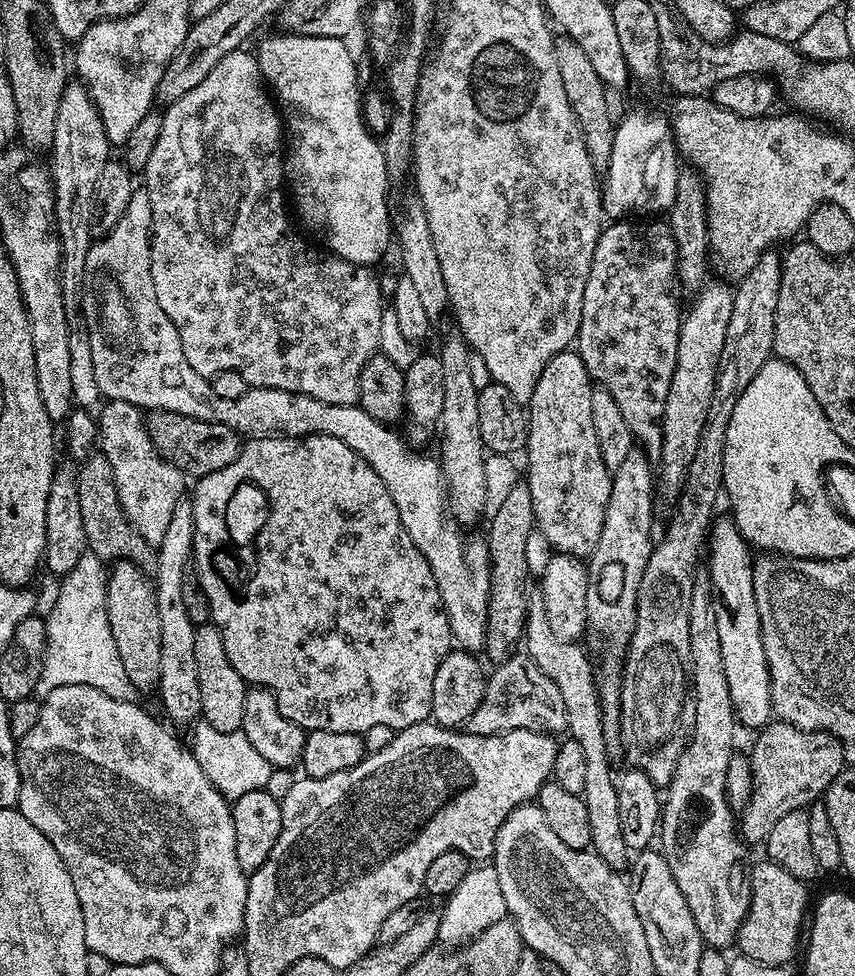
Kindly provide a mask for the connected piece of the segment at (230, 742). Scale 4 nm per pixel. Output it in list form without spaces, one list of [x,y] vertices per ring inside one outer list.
[[[203,722],[197,723],[191,732],[190,747],[194,758],[198,766],[202,766],[206,778],[210,778],[210,782],[223,794],[225,800],[231,802],[242,798],[242,794],[250,794],[250,790],[269,787],[268,783],[274,775],[272,764],[266,762],[266,758],[262,758],[262,754],[258,754],[254,746],[250,746],[243,732],[214,730],[214,726]]]

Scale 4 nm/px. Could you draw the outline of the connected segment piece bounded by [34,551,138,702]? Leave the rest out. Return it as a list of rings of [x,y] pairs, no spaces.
[[[86,551],[82,554],[82,558],[78,558],[78,566],[74,566],[74,570],[70,570],[70,574],[63,577],[59,581],[60,593],[56,596],[56,601],[52,604],[52,609],[46,612],[46,650],[44,651],[44,665],[42,666],[42,674],[36,683],[35,699],[44,701],[50,694],[50,690],[54,690],[58,686],[78,686],[85,684],[86,686],[94,686],[94,690],[102,690],[102,694],[110,694],[110,698],[118,698],[119,700],[135,701],[138,696],[138,689],[132,685],[130,678],[126,678],[126,669],[122,666],[122,658],[118,658],[118,646],[114,646],[114,634],[110,634],[110,622],[106,614],[106,606],[104,605],[104,595],[106,594],[106,586],[108,585],[108,572],[106,571],[105,561],[99,560],[94,553]]]

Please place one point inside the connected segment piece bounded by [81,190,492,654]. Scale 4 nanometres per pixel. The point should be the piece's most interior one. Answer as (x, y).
(137, 355)

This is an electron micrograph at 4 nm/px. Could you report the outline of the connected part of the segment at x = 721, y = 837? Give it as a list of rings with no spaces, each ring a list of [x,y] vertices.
[[[697,571],[694,578],[694,590],[690,594],[690,735],[684,745],[684,752],[680,755],[678,766],[672,775],[672,781],[666,785],[666,795],[662,800],[662,815],[660,817],[660,830],[658,833],[658,848],[663,852],[666,862],[670,862],[670,870],[674,874],[674,882],[678,882],[678,890],[682,890],[682,898],[686,898],[686,906],[690,906],[690,914],[694,914],[694,922],[700,931],[700,937],[704,940],[705,945],[710,948],[727,949],[735,945],[736,935],[740,927],[744,925],[744,919],[750,906],[752,890],[750,887],[750,876],[744,872],[744,847],[745,841],[738,831],[738,820],[734,815],[734,810],[728,805],[728,795],[726,794],[726,766],[730,766],[730,758],[734,755],[732,748],[732,735],[738,729],[736,712],[732,708],[732,699],[730,698],[730,686],[726,686],[726,670],[722,666],[722,645],[718,638],[718,614],[714,614],[716,605],[716,595],[712,592],[712,582],[707,571]]]

